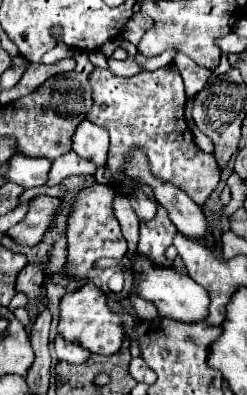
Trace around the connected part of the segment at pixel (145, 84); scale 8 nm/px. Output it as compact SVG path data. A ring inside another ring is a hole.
M167 65L157 71L139 73L135 77L117 77L109 69L95 69L91 87L95 99L89 121L103 127L111 135L107 165L115 177L113 187L121 185L121 181L131 181L125 175L123 157L131 147L141 147L149 157L155 177L177 185L193 201L197 201L197 205L203 205L219 183L221 167L213 155L199 151L193 143L193 135L183 117L185 91L177 67Z

